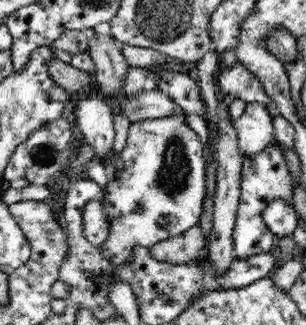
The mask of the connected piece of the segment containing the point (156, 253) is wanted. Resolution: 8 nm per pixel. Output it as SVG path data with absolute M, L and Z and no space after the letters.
M199 224L182 232L179 236L158 242L149 248L151 256L159 262L171 265L185 265L205 253L207 249L207 232Z

